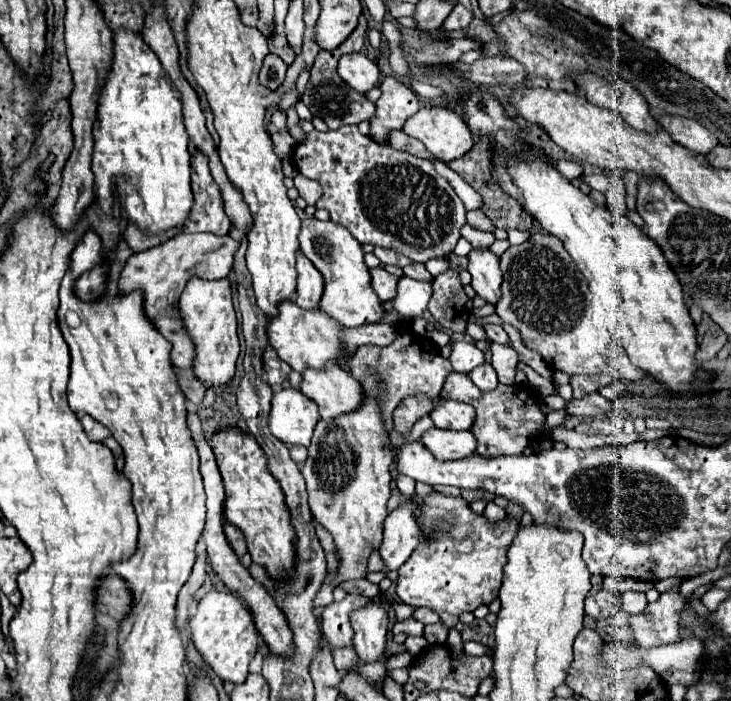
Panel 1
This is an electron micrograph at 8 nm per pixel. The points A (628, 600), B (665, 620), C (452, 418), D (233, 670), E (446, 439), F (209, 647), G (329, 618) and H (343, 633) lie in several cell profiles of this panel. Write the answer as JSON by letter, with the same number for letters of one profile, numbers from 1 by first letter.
{"A":1,"B":2,"C":3,"D":4,"E":5,"F":4,"G":6,"H":6}

